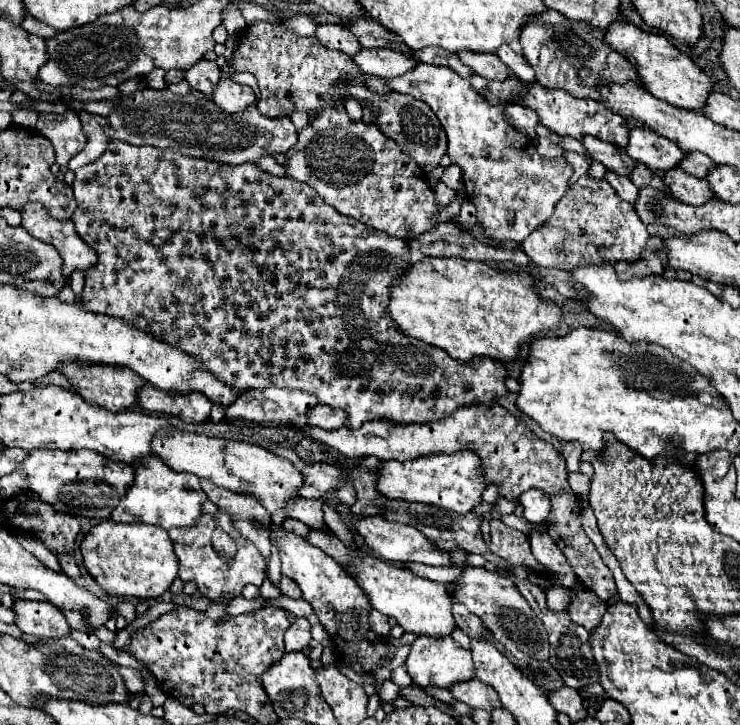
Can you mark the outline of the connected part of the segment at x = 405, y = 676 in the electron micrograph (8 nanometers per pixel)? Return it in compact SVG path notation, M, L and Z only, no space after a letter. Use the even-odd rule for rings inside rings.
M400 666L394 670L391 674L390 679L399 687L406 687L413 682L405 666Z

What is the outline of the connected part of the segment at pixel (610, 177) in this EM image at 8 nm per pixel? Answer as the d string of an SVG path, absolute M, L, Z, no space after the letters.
M606 171L606 181L616 189L616 193L626 199L628 203L634 203L634 197L638 195L638 189L626 175L618 175L616 171Z

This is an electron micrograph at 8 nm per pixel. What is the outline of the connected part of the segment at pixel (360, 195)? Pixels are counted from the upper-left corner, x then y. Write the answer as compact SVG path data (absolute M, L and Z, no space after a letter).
M328 109L326 113L318 113L318 117L310 117L310 125L298 131L298 143L294 149L286 153L284 163L286 175L314 187L322 201L338 209L340 213L362 221L378 231L384 231L392 237L400 237L412 241L432 229L438 227L436 217L440 215L440 207L436 203L434 191L424 179L424 171L420 165L402 149L398 149L396 141L388 141L378 127L364 125L362 121L352 121L344 109Z

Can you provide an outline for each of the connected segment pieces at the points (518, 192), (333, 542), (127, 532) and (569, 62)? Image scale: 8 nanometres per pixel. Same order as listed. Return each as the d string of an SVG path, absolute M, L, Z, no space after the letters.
M418 63L402 77L386 79L386 85L428 103L440 119L448 137L448 155L452 163L462 169L466 195L478 209L478 221L486 237L522 243L552 215L556 203L570 187L574 169L564 157L540 157L534 143L506 123L502 115L504 105L488 105L480 93L472 89L468 79L452 69L428 63Z
M314 529L308 535L310 543L318 545L322 551L326 551L330 557L334 557L340 565L348 565L350 573L356 575L360 587L368 593L370 603L380 613L394 617L400 627L404 627L408 633L414 633L418 637L452 637L456 629L456 621L452 615L452 597L448 595L444 583L436 583L424 577L418 577L410 573L408 569L400 569L394 563L386 563L378 557L366 555L366 553L352 553L344 543L340 543L334 535L326 535L324 531Z
M112 519L94 525L80 543L84 567L110 595L156 599L178 577L178 559L166 531L146 523L116 523Z
M554 9L530 17L520 31L520 43L522 53L536 71L536 81L548 89L566 89L574 97L598 99L596 87L602 83L640 83L630 61L606 45L602 29L592 27L588 21L570 21Z

